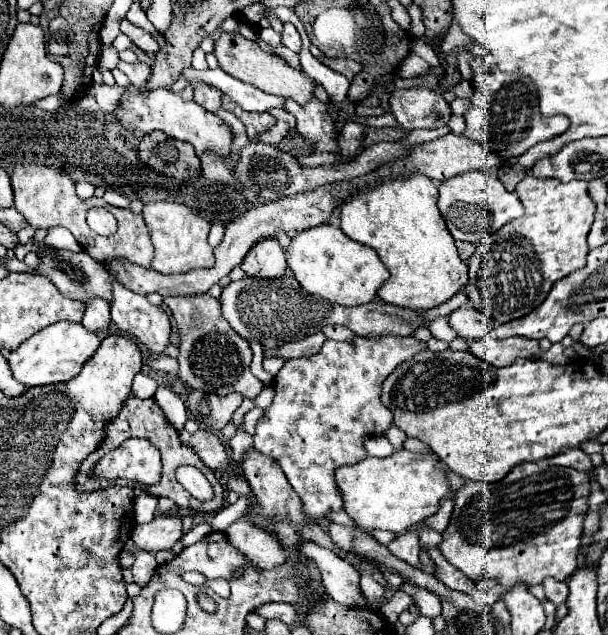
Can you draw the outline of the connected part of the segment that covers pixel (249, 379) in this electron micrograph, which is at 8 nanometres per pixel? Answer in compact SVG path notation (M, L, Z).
M207 293L187 297L165 297L163 303L169 305L181 333L177 357L179 375L189 387L215 395L241 393L249 399L255 399L261 393L263 383L249 371L253 357L251 347L247 339L239 337L237 331L231 329L227 319L221 315L221 307L215 297Z

